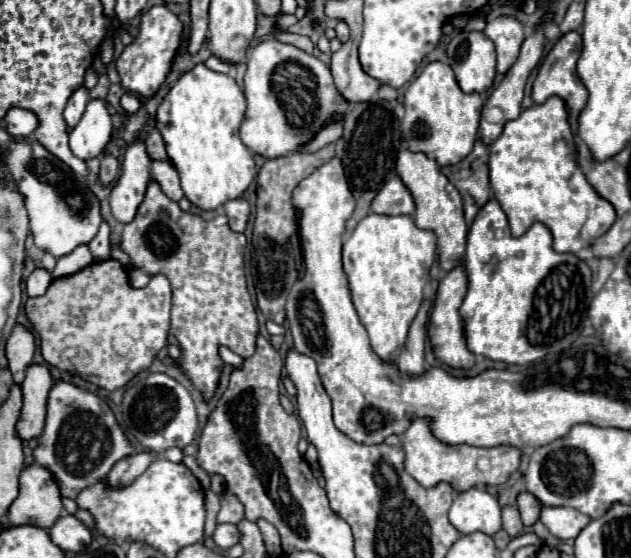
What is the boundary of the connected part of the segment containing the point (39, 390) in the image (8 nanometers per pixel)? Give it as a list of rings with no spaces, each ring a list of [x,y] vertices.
[[[31,364],[27,368],[27,376],[21,384],[23,408],[21,408],[21,418],[17,422],[17,434],[21,440],[31,440],[41,436],[45,428],[47,394],[51,386],[53,386],[53,380],[45,366]]]

